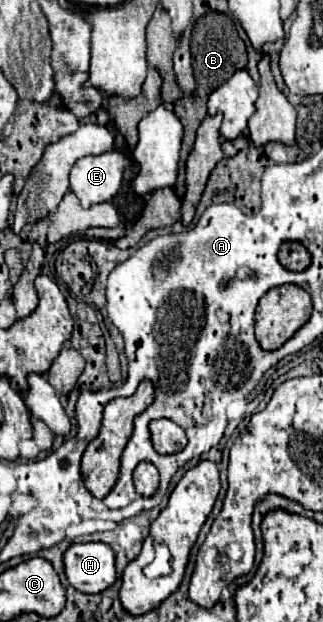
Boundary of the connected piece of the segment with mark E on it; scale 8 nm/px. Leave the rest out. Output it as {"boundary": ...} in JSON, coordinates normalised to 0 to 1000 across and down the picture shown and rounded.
{"boundary":[[[362,241],[307,248],[307,251],[263,251],[220,273],[220,309],[251,322],[257,334],[276,334],[313,325],[337,325],[368,309],[375,293],[381,293],[381,277],[399,264],[406,264],[399,254]]]}

